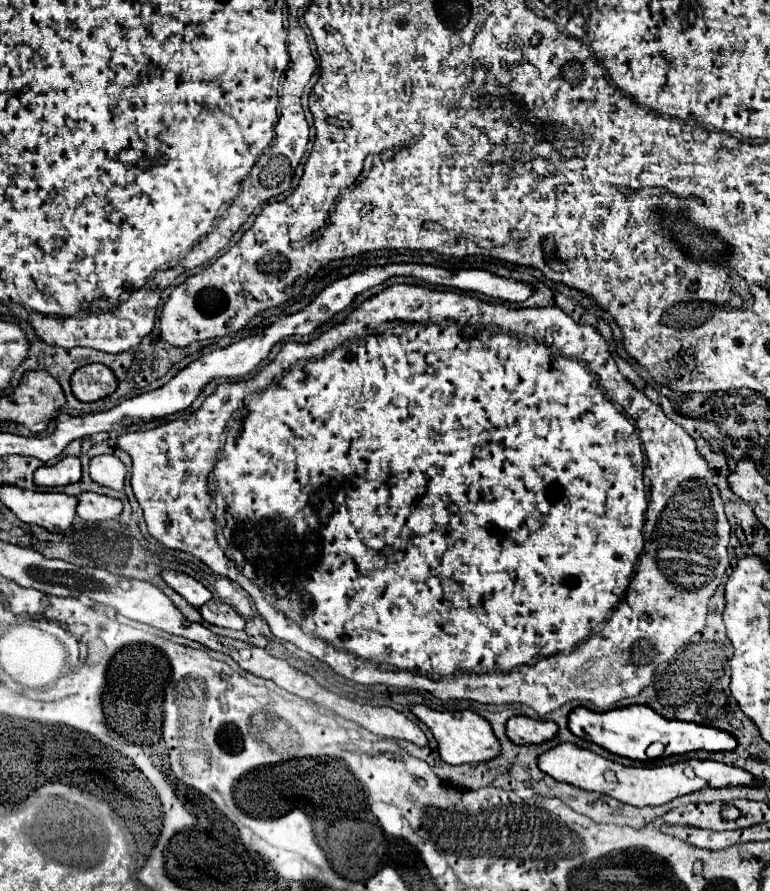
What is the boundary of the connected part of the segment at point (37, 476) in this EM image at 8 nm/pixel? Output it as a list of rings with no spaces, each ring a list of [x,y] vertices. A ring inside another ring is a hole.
[[[66,456],[52,466],[44,464],[34,472],[34,484],[48,488],[74,484],[80,478],[82,478],[82,466],[80,466],[80,458],[76,456]]]

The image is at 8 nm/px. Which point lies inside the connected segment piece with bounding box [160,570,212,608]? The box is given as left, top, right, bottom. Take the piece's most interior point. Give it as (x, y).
(186, 586)

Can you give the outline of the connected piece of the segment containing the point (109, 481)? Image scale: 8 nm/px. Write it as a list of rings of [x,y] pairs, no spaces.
[[[102,454],[102,456],[96,456],[90,460],[90,476],[100,486],[106,486],[112,490],[122,490],[124,478],[126,478],[126,466],[118,456]]]

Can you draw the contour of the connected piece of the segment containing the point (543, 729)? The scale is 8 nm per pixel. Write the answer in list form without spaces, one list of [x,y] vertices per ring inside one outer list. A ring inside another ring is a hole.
[[[512,716],[506,722],[506,736],[514,744],[542,744],[554,738],[558,726],[548,720],[536,720],[528,716]]]

